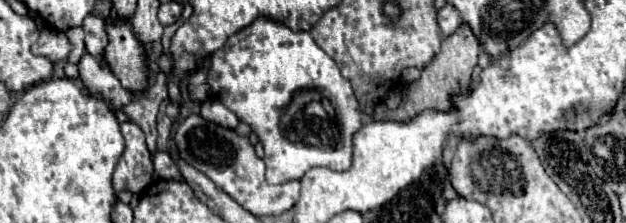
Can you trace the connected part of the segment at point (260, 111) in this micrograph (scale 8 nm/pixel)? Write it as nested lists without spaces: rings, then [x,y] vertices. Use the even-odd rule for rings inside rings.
[[[258,17],[248,27],[234,33],[226,45],[212,55],[208,81],[214,97],[230,107],[230,111],[258,135],[264,147],[266,179],[270,183],[302,179],[312,167],[330,167],[334,171],[350,169],[352,135],[362,127],[362,113],[350,81],[342,77],[336,61],[316,45],[308,31],[290,31],[280,21]]]

